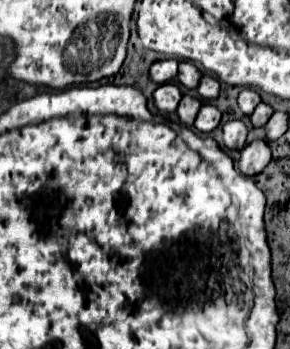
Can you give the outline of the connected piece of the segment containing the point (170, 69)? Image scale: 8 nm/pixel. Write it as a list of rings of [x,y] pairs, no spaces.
[[[164,59],[164,61],[156,61],[152,67],[150,67],[150,79],[158,85],[162,83],[168,83],[168,81],[174,81],[176,79],[176,73],[178,73],[178,61],[176,59]]]

